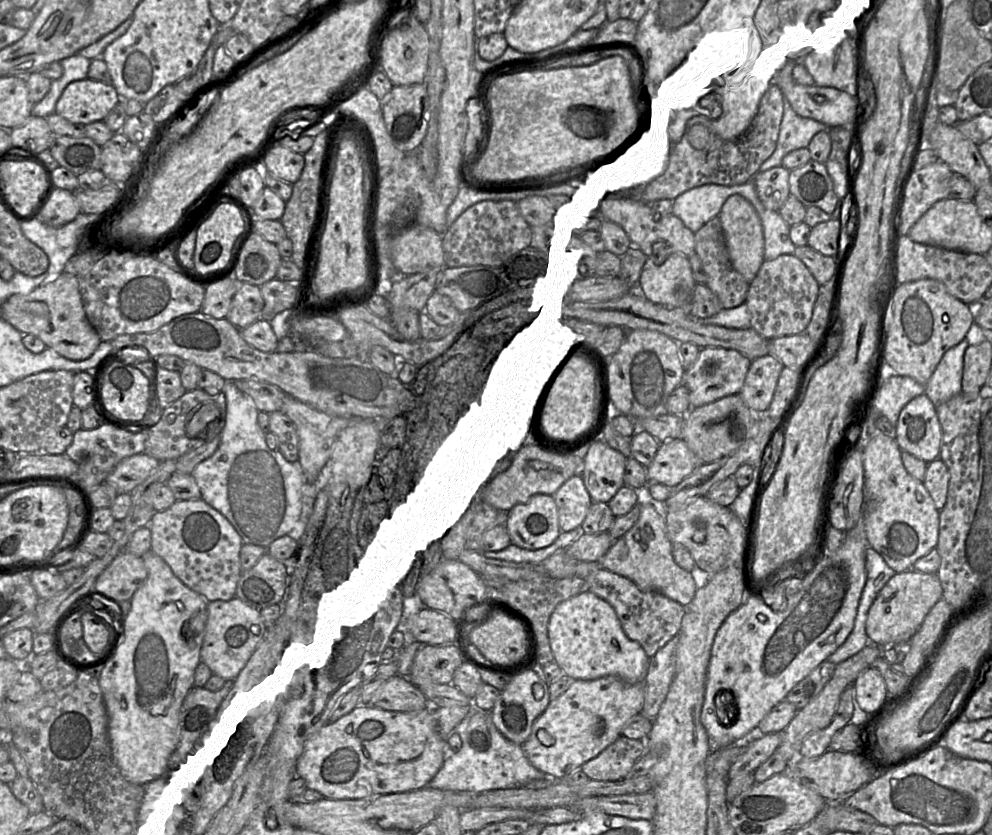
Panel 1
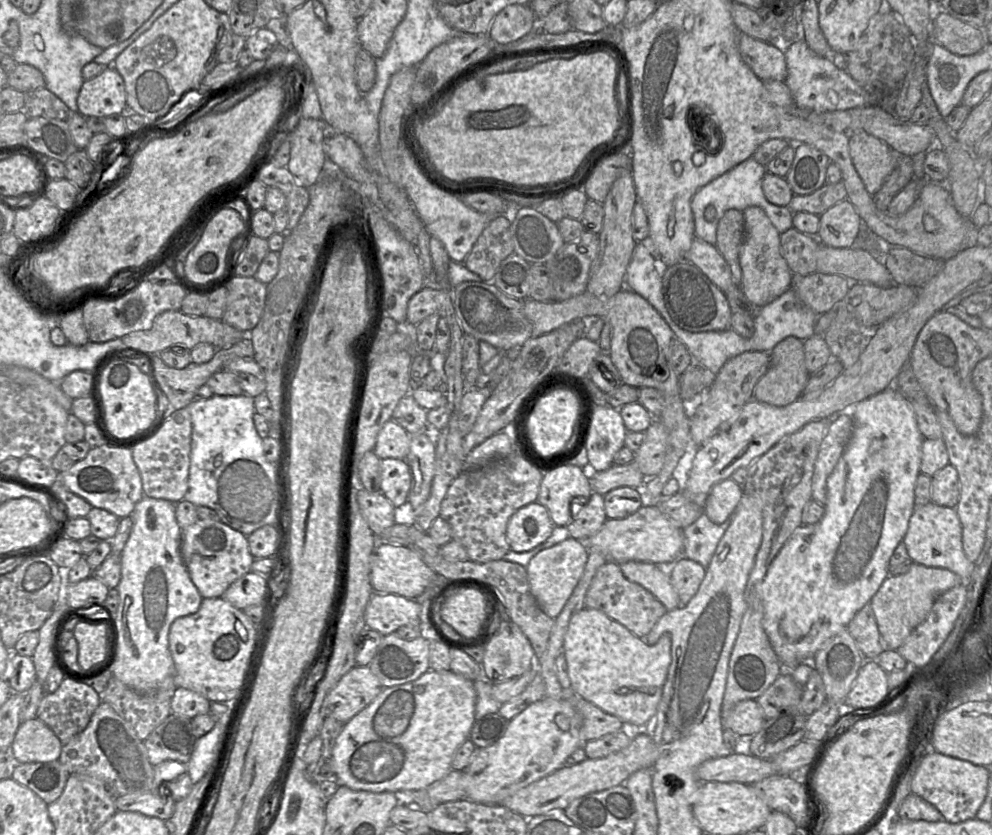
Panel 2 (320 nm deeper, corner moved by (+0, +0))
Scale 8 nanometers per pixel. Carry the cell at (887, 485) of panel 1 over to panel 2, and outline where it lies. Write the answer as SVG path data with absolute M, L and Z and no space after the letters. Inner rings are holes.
M933 502L915 505L903 538L909 559L926 567L948 569L963 581L970 578L974 563L966 557L962 546L962 527L955 508L939 506Z

